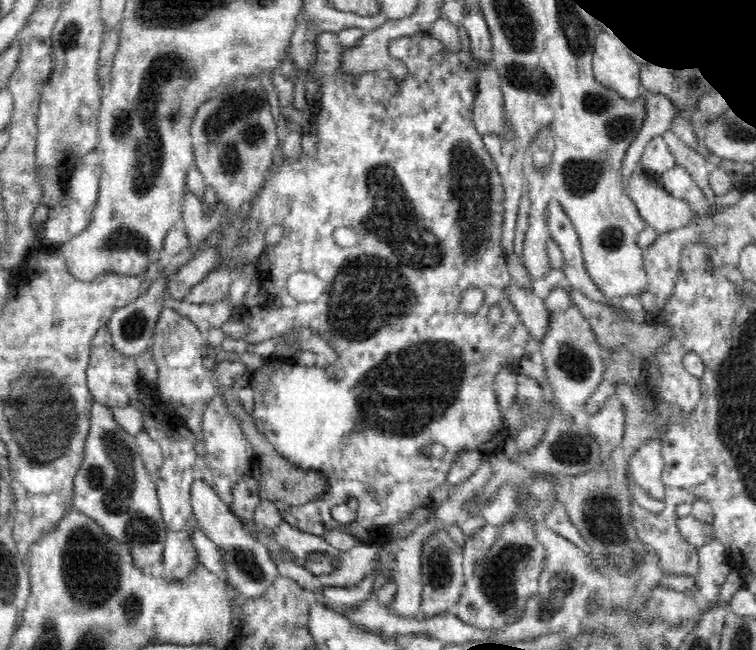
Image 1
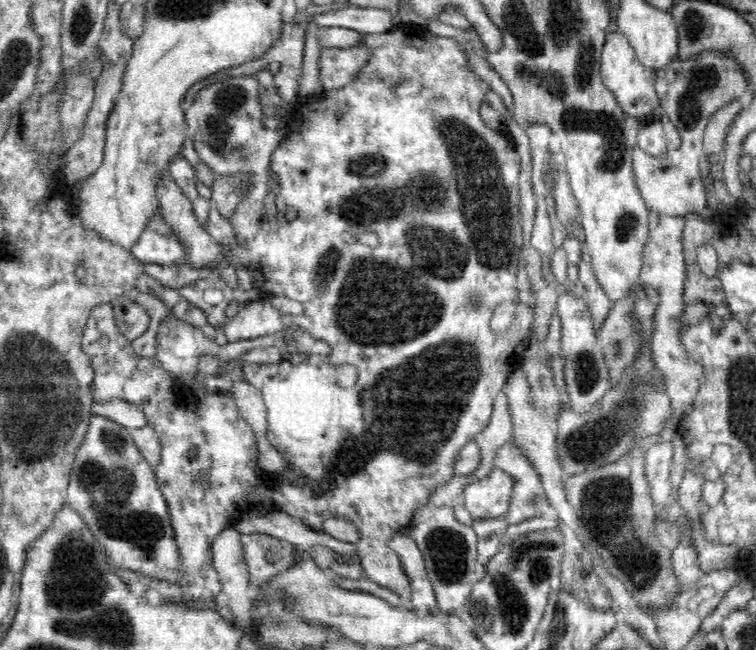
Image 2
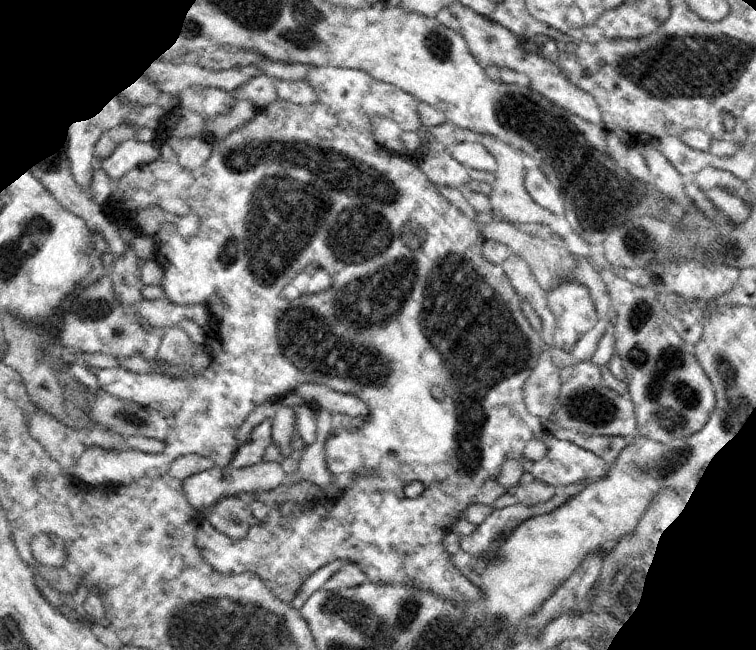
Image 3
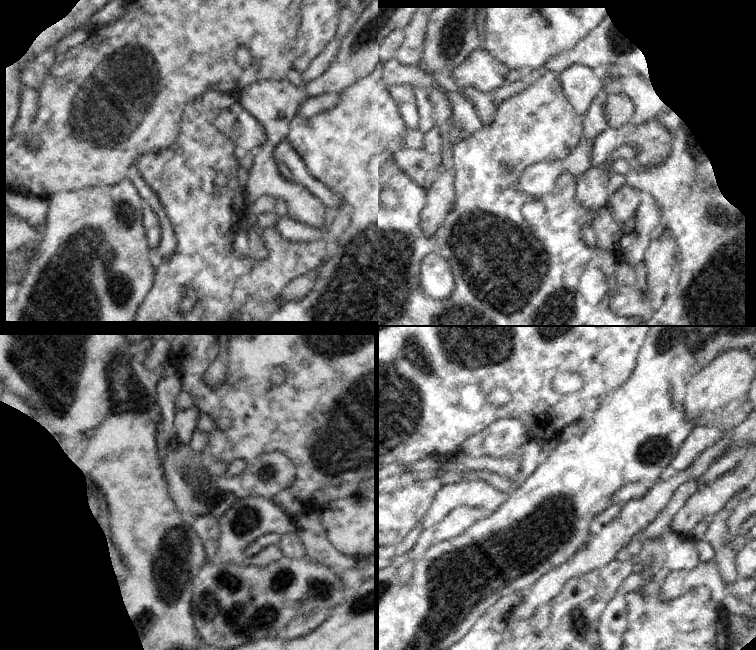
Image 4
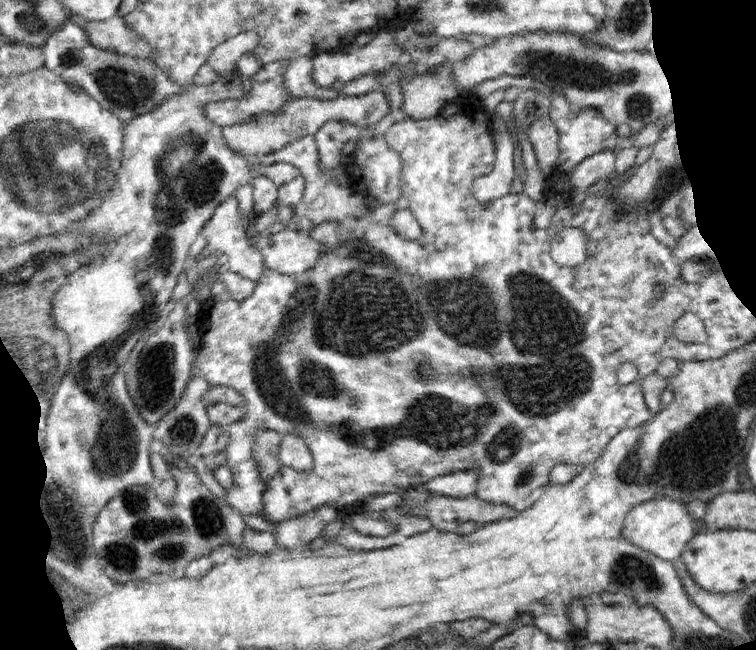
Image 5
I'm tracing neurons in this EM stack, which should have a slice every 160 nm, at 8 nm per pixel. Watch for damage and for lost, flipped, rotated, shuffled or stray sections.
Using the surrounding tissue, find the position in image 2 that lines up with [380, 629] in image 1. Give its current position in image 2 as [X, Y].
[389, 630]

